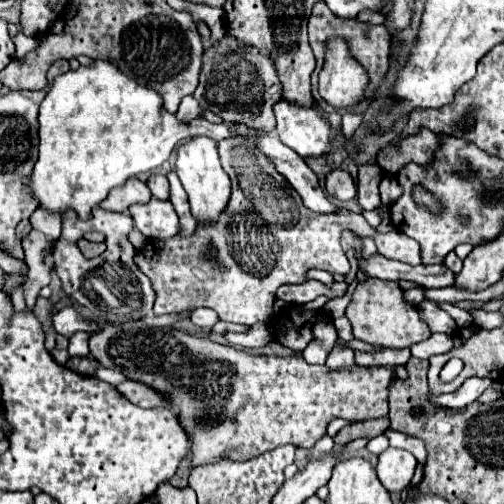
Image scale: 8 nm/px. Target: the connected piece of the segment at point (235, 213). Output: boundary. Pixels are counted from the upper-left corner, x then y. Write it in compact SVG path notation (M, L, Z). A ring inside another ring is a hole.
M228 138L218 142L218 152L222 160L222 168L232 180L232 194L230 202L220 214L220 218L212 224L208 222L198 222L196 232L190 238L168 238L168 240L150 240L144 250L136 252L134 262L136 266L150 278L152 288L156 292L156 302L154 302L154 312L156 314L182 314L182 312L192 312L196 308L212 308L218 312L220 320L226 322L236 322L236 324L246 324L252 326L254 322L270 322L274 310L274 292L284 286L284 284L302 284L306 282L306 272L310 268L320 268L326 272L338 272L346 274L348 272L348 258L340 246L340 234L342 230L356 230L362 236L374 238L377 251L392 258L400 260L412 266L420 264L420 246L400 230L392 230L388 234L378 234L374 228L368 226L362 214L342 210L338 214L314 214L308 210L298 194L294 194L292 186L262 158L260 152L250 146L244 138ZM208 246L216 248L216 262L212 264L206 262Z

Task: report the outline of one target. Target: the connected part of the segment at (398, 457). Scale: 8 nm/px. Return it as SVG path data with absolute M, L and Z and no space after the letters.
M388 446L378 456L378 466L376 466L378 478L388 492L402 492L410 484L414 468L416 468L416 458L408 450L392 446Z

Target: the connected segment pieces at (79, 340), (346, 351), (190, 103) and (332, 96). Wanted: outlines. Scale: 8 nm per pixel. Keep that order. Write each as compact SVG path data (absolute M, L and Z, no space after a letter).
M78 332L70 338L70 346L68 346L68 352L70 356L78 356L78 358L88 358L90 356L90 350L88 350L88 334L86 332Z
M336 340L332 352L328 354L326 366L328 368L346 368L346 366L352 366L352 364L354 364L354 352L352 352L352 348L348 348L340 340Z
M186 96L182 102L180 102L180 108L178 108L178 112L176 112L176 116L178 118L182 118L182 120L194 120L194 118L198 118L202 114L202 108L200 108L200 104L198 104L198 100L194 98L194 96Z
M331 38L326 64L320 74L320 96L336 108L348 108L362 100L366 84L366 72L358 62L354 62L354 58L350 58L346 41Z

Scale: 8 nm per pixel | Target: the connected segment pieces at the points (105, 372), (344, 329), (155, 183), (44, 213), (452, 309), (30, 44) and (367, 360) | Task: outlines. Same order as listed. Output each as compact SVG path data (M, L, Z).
M99 367L99 369L92 374L94 378L98 378L98 380L102 380L102 382L108 382L108 384L116 385L118 382L124 382L126 378L121 372L118 370L114 370L113 368L104 368Z
M342 316L342 318L336 318L336 320L334 320L334 328L336 328L336 332L338 332L340 340L344 340L344 342L350 342L350 340L354 340L352 326L350 326L350 322L348 322L348 318L346 318L346 316Z
M150 174L150 178L146 180L146 184L148 184L152 196L156 196L156 198L168 198L170 186L168 186L168 180L166 180L164 174Z
M38 208L32 216L30 216L30 224L40 230L42 234L46 234L48 240L58 240L62 234L62 222L60 216L56 212L48 212L46 208Z
M437 302L434 303L440 305L440 308L446 310L446 312L448 312L452 316L458 328L466 327L472 324L472 316L467 310L461 309L454 304Z
M18 28L18 34L12 36L12 42L14 42L16 58L23 58L24 54L28 54L30 50L36 50L38 47L38 41L32 36L26 36L20 28Z
M380 348L372 352L356 352L356 366L398 366L406 364L410 358L410 348L394 350L394 348Z

